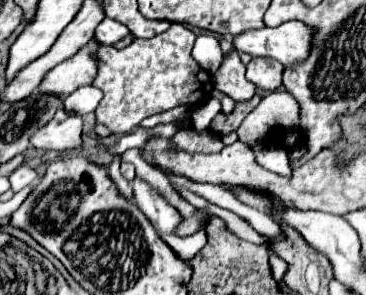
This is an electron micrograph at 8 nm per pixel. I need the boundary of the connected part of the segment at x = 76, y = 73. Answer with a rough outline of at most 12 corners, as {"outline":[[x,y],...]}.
{"outline":[[96,39],[54,67],[38,91],[68,97],[98,75]]}

